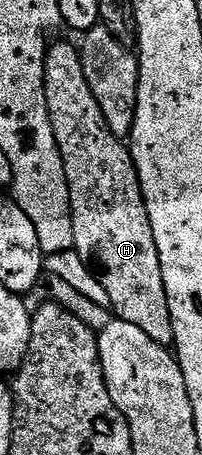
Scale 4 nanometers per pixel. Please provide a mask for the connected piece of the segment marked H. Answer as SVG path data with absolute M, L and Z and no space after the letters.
M51 43L46 56L44 72L44 94L48 102L48 114L52 122L52 134L56 134L56 146L64 162L64 174L70 187L70 205L72 206L73 251L92 269L100 286L108 290L109 311L117 319L132 322L132 326L144 330L152 342L173 345L174 331L172 318L168 310L168 294L164 290L164 274L160 270L160 254L156 250L156 238L152 234L152 222L144 202L138 171L130 149L106 125L100 102L84 78L82 53L70 44Z

